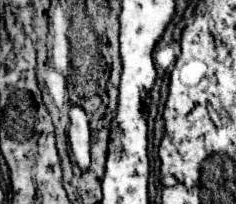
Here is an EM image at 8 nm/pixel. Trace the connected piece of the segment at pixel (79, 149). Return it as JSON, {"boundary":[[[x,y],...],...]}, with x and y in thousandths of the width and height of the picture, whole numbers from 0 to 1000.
{"boundary":[[[297,515],[297,642],[288,642],[297,721],[322,770],[322,799],[347,828],[373,828],[381,809],[381,623],[373,574],[347,525]]]}

